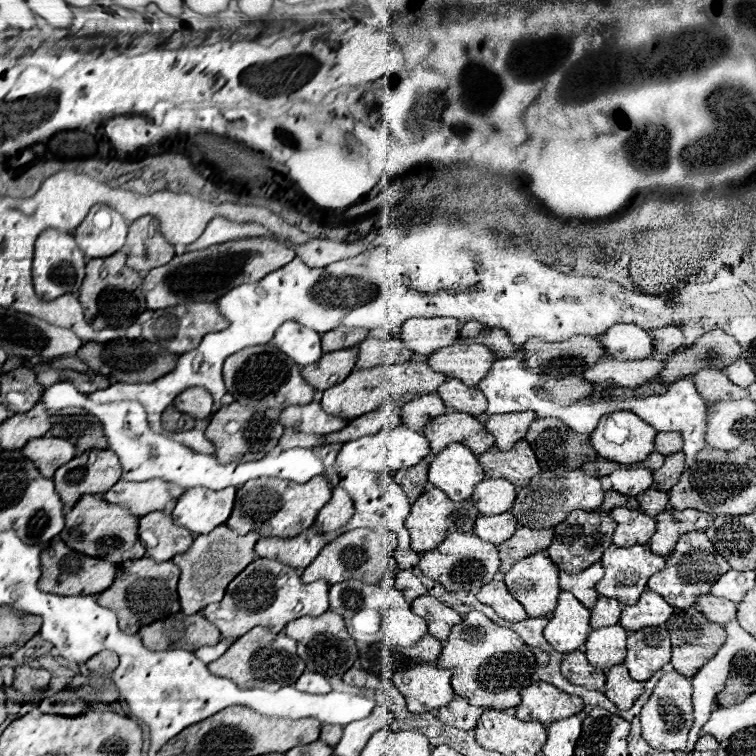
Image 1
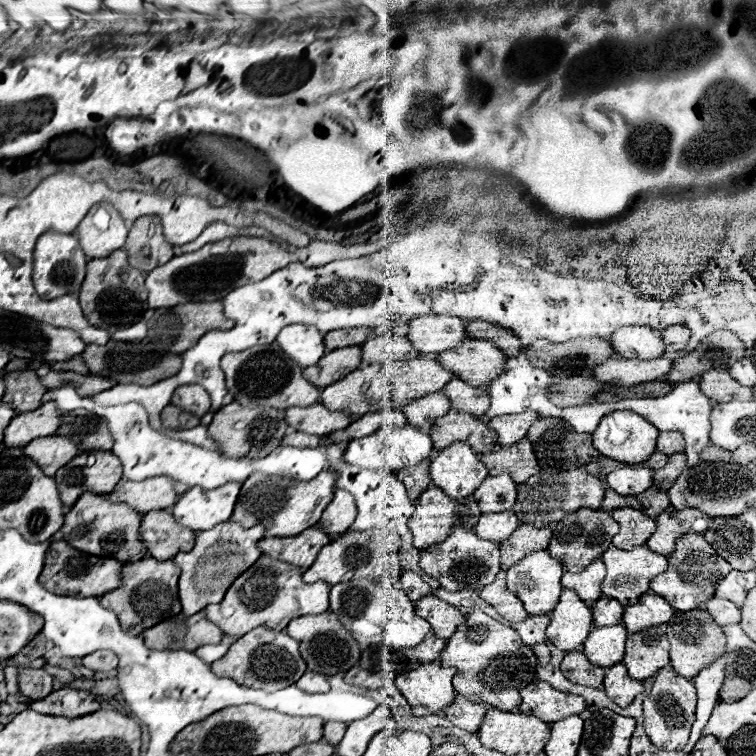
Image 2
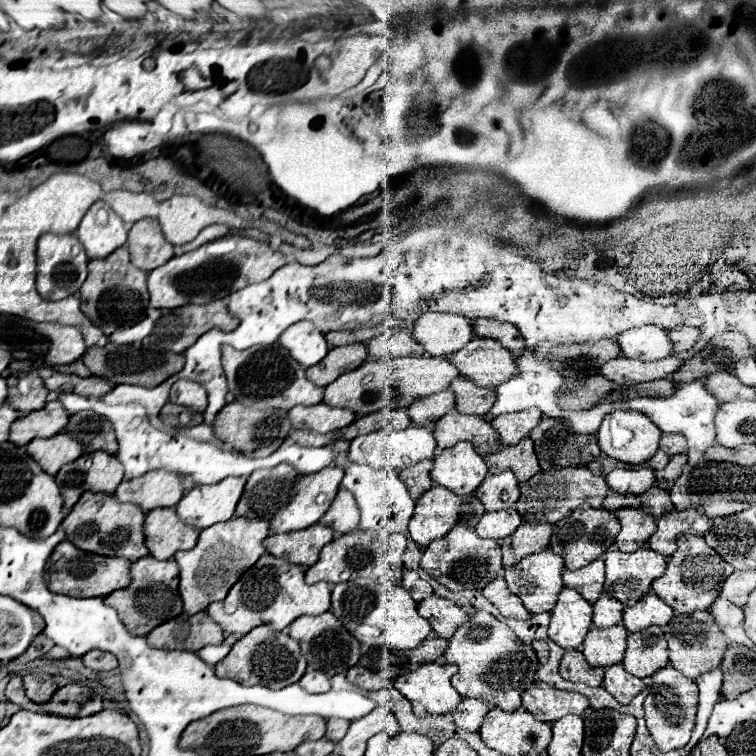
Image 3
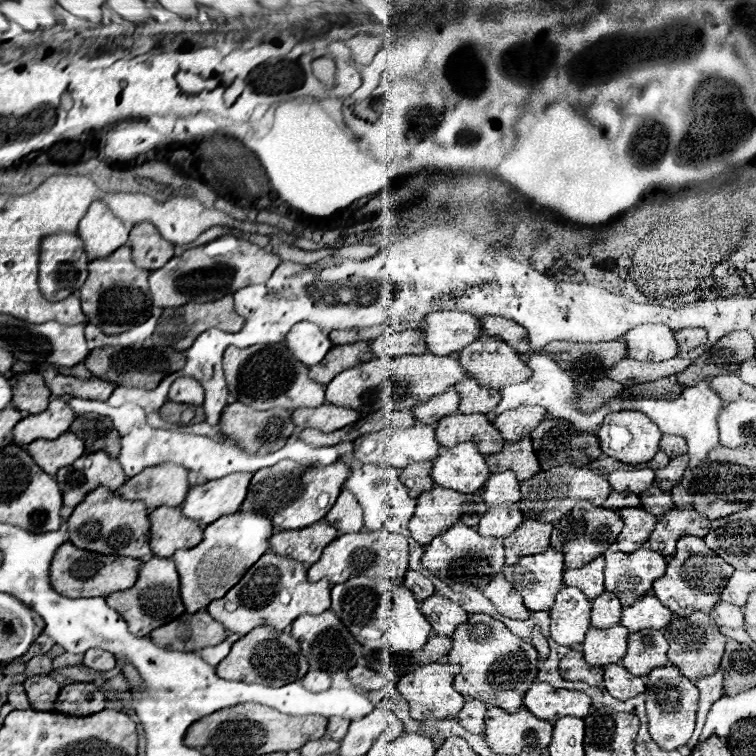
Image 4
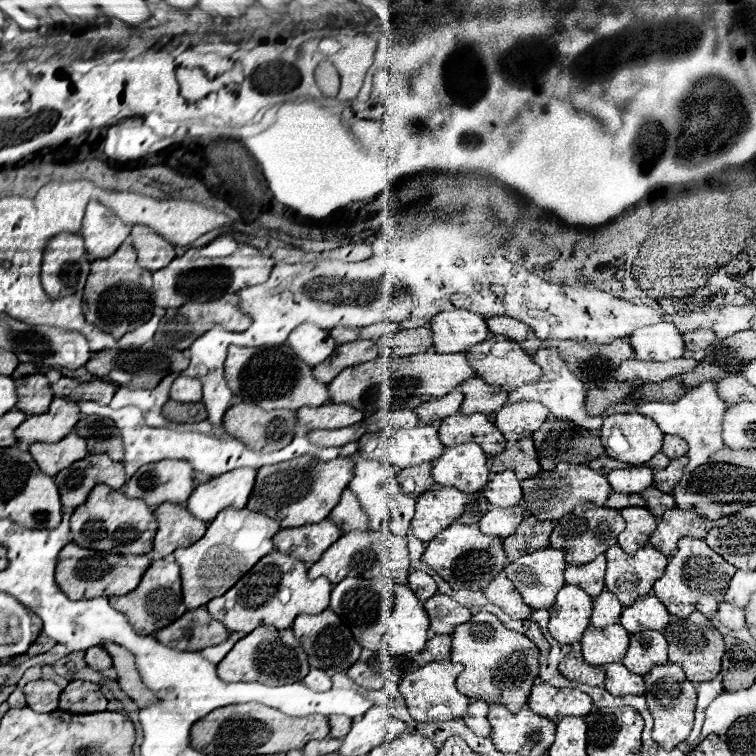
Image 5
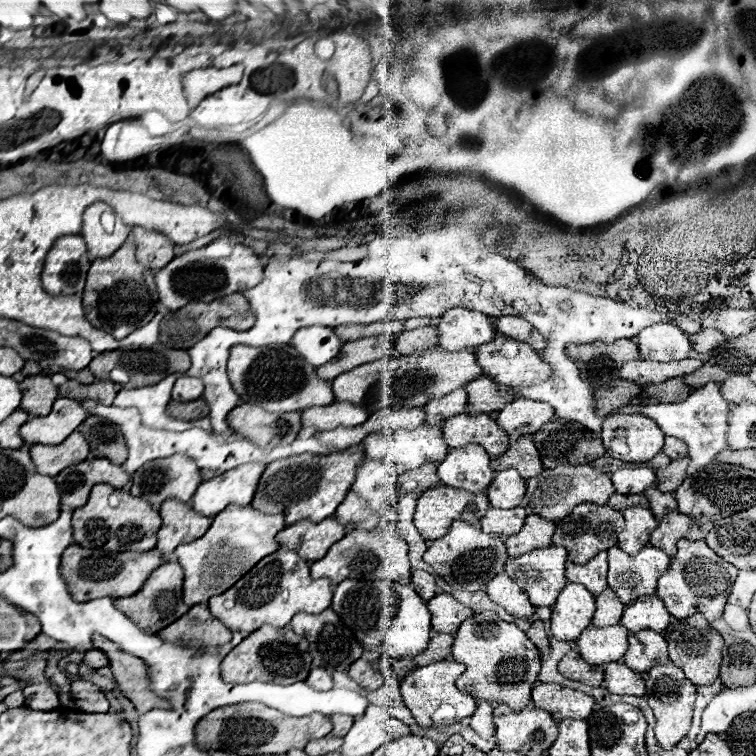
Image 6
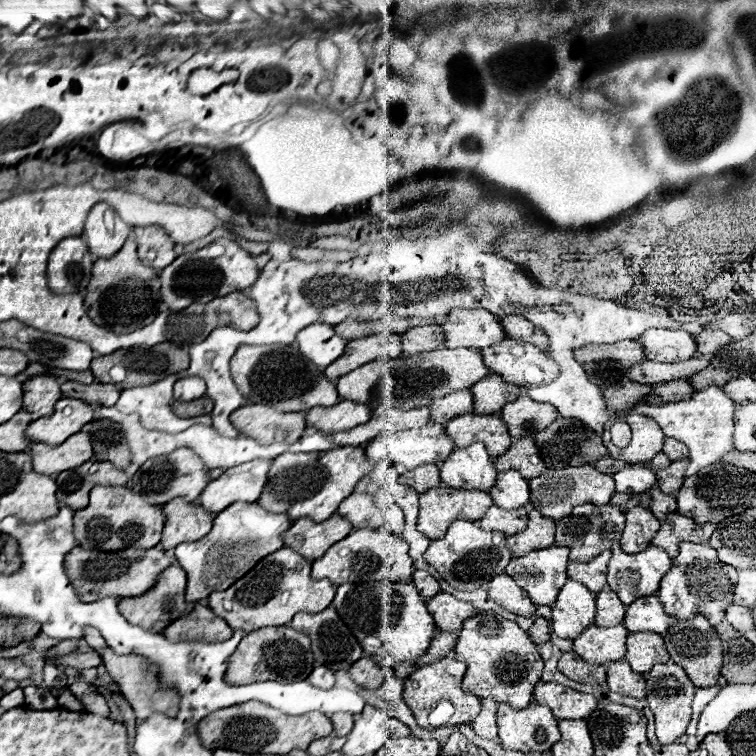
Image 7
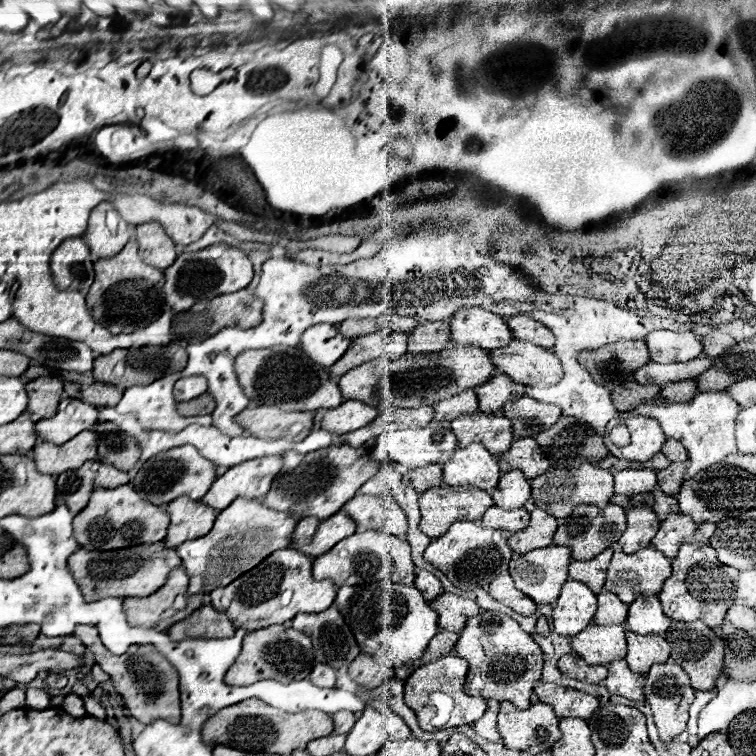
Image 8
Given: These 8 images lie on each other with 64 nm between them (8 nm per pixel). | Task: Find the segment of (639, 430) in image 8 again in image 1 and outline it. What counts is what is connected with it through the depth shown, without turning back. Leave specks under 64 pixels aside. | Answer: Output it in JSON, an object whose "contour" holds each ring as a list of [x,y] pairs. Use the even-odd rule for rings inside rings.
{"contour":[[[620,410],[620,412],[610,412],[610,414],[602,416],[598,428],[590,434],[590,442],[602,458],[612,460],[612,462],[620,462],[620,464],[634,464],[634,462],[646,460],[654,452],[656,434],[658,432],[650,424],[640,420],[634,412]]]}

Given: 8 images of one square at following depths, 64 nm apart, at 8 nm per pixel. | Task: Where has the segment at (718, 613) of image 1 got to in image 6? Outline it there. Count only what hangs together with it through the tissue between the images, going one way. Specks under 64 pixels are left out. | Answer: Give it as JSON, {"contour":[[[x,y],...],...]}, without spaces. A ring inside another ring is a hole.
{"contour":[[[726,604],[722,618],[728,622],[728,626],[730,626],[732,630],[742,632],[742,630],[748,630],[748,628],[750,628],[750,622],[748,622],[748,612],[746,612],[744,608],[740,608],[740,606]]]}

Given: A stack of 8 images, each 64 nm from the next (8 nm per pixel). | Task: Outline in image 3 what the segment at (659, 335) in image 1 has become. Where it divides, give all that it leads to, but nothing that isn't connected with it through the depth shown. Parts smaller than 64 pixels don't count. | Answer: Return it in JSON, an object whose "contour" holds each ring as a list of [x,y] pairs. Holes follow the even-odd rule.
{"contour":[[[674,328],[668,334],[672,334],[672,344],[674,344],[674,352],[686,352],[690,350],[696,340],[700,338],[700,332],[694,328]]]}

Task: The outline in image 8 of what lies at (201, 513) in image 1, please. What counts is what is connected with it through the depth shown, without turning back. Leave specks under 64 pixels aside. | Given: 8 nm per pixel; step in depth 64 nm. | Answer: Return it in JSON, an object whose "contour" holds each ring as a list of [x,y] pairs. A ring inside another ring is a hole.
{"contour":[[[280,454],[236,464],[228,472],[224,472],[220,478],[216,478],[208,494],[202,498],[202,502],[206,506],[214,506],[216,510],[224,510],[228,504],[232,504],[240,496],[262,498],[268,494],[280,468],[282,468]]]}

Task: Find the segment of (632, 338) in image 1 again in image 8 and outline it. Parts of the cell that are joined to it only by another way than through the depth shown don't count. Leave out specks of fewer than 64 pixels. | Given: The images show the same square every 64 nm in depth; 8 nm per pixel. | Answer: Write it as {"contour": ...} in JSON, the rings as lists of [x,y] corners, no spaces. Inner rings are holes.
{"contour":[[[656,330],[646,336],[652,360],[658,363],[688,362],[698,358],[704,350],[700,338],[692,332]]]}

